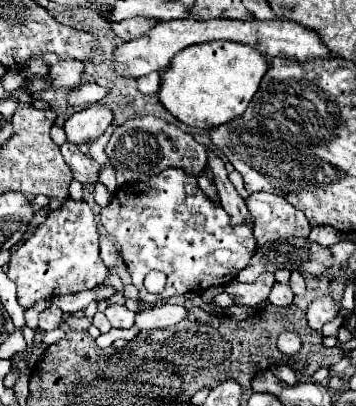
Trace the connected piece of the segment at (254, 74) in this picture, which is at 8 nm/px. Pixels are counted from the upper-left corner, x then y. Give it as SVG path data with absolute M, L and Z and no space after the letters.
M231 41L191 45L177 53L161 73L159 101L177 121L189 127L213 129L233 117L239 117L247 109L267 67L267 59L255 49L249 49L249 45Z

